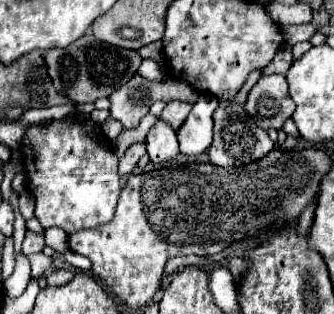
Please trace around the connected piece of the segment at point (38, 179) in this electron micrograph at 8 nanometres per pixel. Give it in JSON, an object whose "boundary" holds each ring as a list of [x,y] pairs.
{"boundary":[[[75,118],[51,120],[45,124],[33,124],[23,136],[23,166],[27,172],[27,186],[35,196],[35,216],[43,228],[57,226],[67,234],[83,228],[95,228],[113,218],[119,198],[119,172],[117,156],[111,152],[105,140],[95,140],[79,126]]]}

